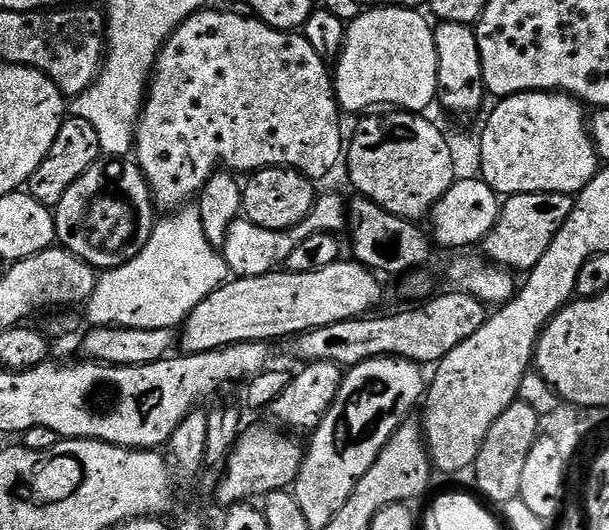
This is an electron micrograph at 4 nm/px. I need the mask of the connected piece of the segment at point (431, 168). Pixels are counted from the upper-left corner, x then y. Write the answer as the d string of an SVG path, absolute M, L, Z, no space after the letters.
M385 111L382 117L365 115L360 118L355 139L351 140L347 152L349 163L349 184L360 196L385 208L391 215L405 217L409 221L420 222L420 217L428 218L433 208L447 195L447 191L457 180L455 167L451 163L448 136L441 134L437 125L432 125L425 115L408 111Z

